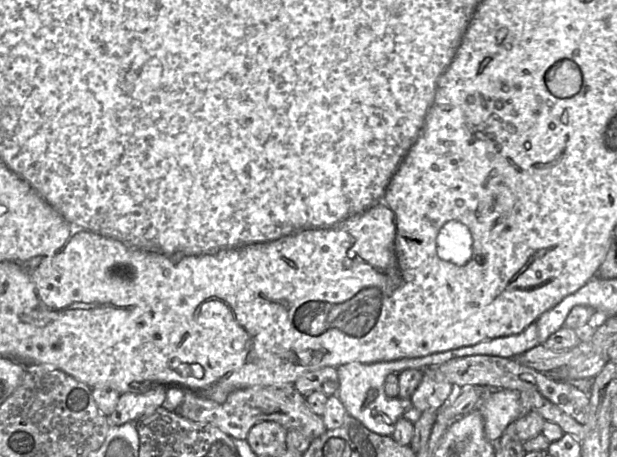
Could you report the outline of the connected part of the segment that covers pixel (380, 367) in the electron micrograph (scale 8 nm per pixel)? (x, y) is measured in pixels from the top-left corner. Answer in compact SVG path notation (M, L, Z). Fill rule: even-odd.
M452 350L438 352L427 356L416 358L402 358L393 361L376 362L364 364L360 362L351 362L337 367L339 388L336 395L339 397L350 416L358 419L370 431L383 436L391 436L395 430L395 424L389 424L382 420L380 414L373 414L370 401L379 392L384 390L384 382L390 373L399 373L408 368L426 369L430 366L442 364L453 358Z

